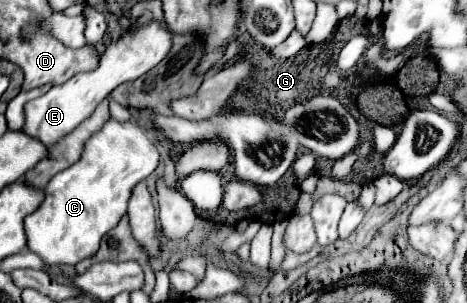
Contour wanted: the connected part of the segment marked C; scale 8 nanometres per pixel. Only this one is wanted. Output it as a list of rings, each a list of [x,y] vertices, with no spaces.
[[[110,119],[98,133],[94,133],[86,141],[80,161],[50,179],[50,183],[44,187],[44,203],[24,219],[28,249],[38,253],[46,265],[76,265],[78,261],[92,257],[98,251],[104,233],[108,233],[126,213],[132,189],[158,167],[160,141],[156,133],[156,129],[146,129],[134,121],[122,123],[116,119]]]

